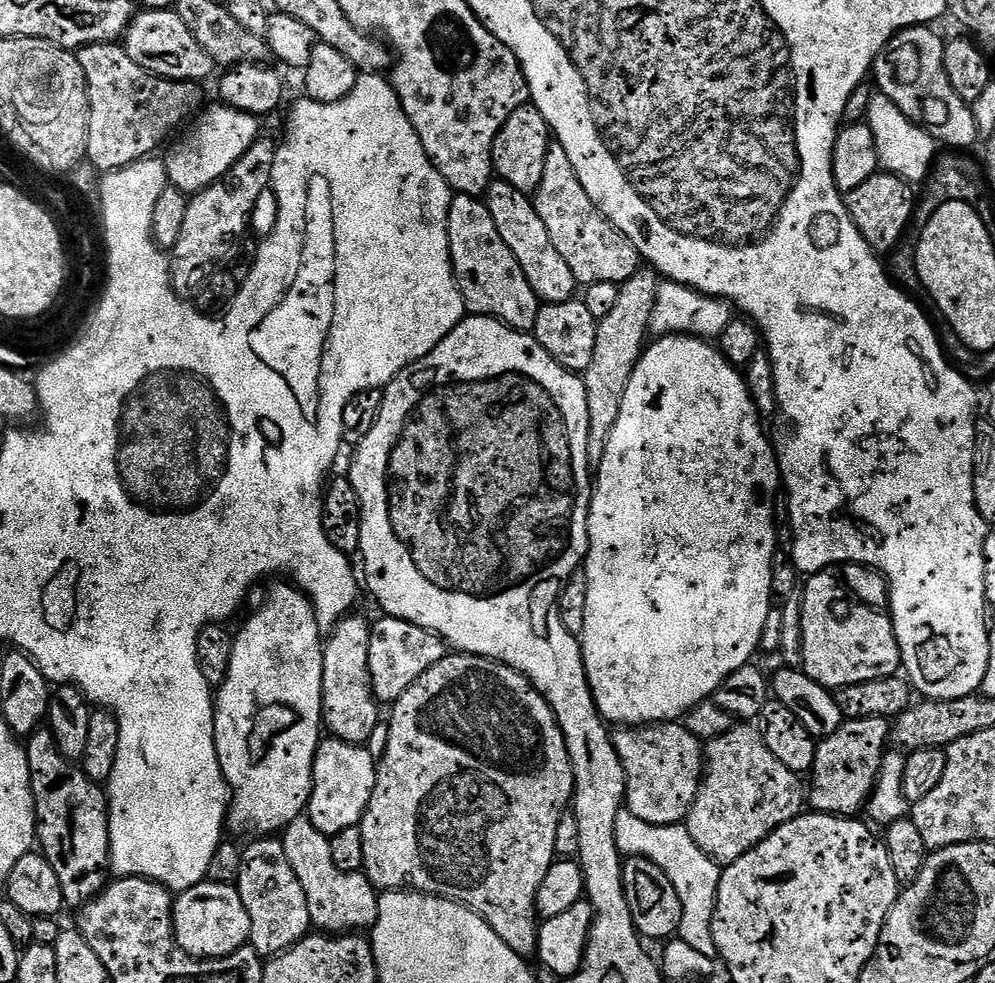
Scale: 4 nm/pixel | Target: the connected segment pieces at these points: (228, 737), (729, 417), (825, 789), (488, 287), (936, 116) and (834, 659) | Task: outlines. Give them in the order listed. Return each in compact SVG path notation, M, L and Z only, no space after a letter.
M295 583L276 584L268 592L268 597L260 604L260 609L235 633L230 654L230 670L223 684L219 685L214 696L216 717L214 718L214 734L216 735L216 753L222 766L224 781L228 784L230 807L226 817L229 829L241 832L247 838L268 838L273 834L283 833L294 818L305 815L308 800L312 797L312 771L314 758L322 739L322 658L324 657L324 640L322 629L311 600L305 592L300 591Z
M677 334L675 336L661 336L653 339L645 347L640 361L636 364L634 374L630 378L630 386L626 386L626 394L622 398L622 410L618 410L618 422L614 422L614 430L610 430L610 442L606 442L606 454L602 454L602 466L595 469L594 487L592 490L592 502L588 506L588 554L582 571L588 575L588 589L586 590L586 626L582 637L582 651L584 653L584 669L588 675L588 685L592 691L594 702L598 706L601 716L605 721L616 726L647 726L649 724L662 724L665 722L679 721L698 702L715 697L718 686L734 674L734 670L741 664L749 663L752 658L752 648L760 648L762 630L766 626L766 614L774 607L772 594L772 560L777 554L776 545L776 491L782 488L780 464L776 461L776 450L773 441L768 440L764 428L760 425L761 413L752 400L748 389L748 382L744 379L743 371L737 365L724 357L715 343L691 334Z
M882 716L845 720L838 730L834 730L834 734L823 737L817 743L816 761L810 771L812 788L810 784L806 792L811 811L849 818L863 813L876 788L876 780L880 776L880 768L884 765L889 744L890 724Z
M453 195L448 215L448 237L452 269L456 275L456 285L460 287L464 299L465 309L474 316L491 316L493 320L501 320L509 328L515 328L517 332L531 333L536 327L542 301L534 294L534 290L530 290L530 282L526 282L526 274L522 274L518 258L514 258L510 246L502 242L502 234L498 234L498 226L494 226L494 218L481 197Z
M928 26L902 29L878 54L871 75L874 80L876 76L879 95L890 98L906 118L921 125L933 140L948 144L944 146L952 150L968 150L978 140L974 114L968 103L958 98L954 86L950 86L944 69L945 41L932 31Z
M816 570L805 580L808 581L806 581L805 584L803 581L802 595L799 597L800 613L802 614L802 671L804 671L810 679L814 682L818 682L824 688L829 690L839 690L845 688L846 686L854 686L855 684L861 684L862 682L874 682L878 678L895 676L901 671L902 661L900 659L900 646L898 644L898 638L895 634L895 628L892 625L892 617L887 611L879 608L871 608L870 606L866 606L860 600L857 600L856 597L844 587L843 579L841 579L835 571Z

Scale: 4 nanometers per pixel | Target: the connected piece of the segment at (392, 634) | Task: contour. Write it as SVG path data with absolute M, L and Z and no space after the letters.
M387 614L381 615L380 621L372 624L370 638L370 682L381 705L395 704L430 666L442 662L444 656L449 655L449 645L437 632L426 630L414 622L406 622L402 618L394 618Z

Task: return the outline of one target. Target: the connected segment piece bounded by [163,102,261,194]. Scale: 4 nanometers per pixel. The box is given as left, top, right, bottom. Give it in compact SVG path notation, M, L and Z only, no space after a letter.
M223 102L206 108L195 117L196 125L169 150L168 156L163 157L169 185L189 194L198 193L216 180L222 180L234 162L238 162L238 158L242 158L242 154L246 154L253 141L261 135L261 121L248 112L229 108Z

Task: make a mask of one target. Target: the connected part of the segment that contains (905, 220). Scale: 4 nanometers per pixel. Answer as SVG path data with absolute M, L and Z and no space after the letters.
M878 170L873 176L866 178L862 186L847 193L846 203L850 218L854 218L854 226L858 226L862 238L866 238L873 252L891 253L905 239L904 231L907 230L912 216L914 220L914 213L918 208L918 196L917 193L912 193L912 188L913 185L901 176Z

